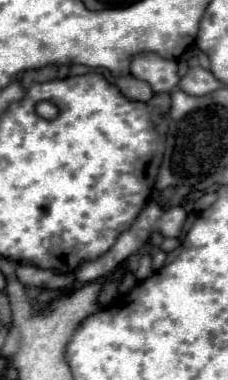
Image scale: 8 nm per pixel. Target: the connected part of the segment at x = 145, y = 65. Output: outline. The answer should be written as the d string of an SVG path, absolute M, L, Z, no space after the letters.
M138 53L130 61L130 73L142 81L148 81L156 93L172 91L178 81L178 63L174 59L164 59L158 53Z

